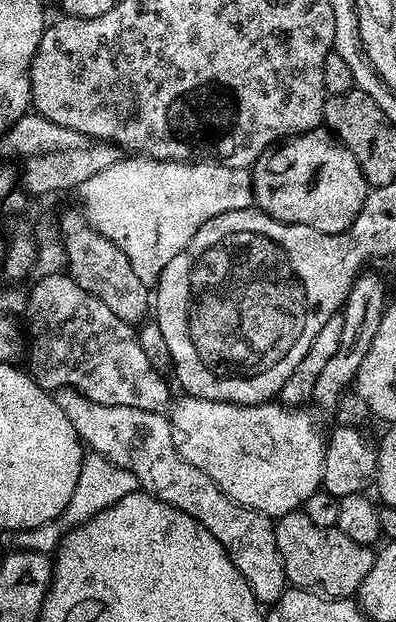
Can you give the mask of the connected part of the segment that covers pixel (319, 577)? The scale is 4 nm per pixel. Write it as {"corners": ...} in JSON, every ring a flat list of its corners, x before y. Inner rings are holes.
{"corners":[[302,510,279,517,274,524,274,538,288,584,329,598,355,597,366,574,370,574,370,566,376,561,376,552,369,545,346,538,337,527,314,526]]}

